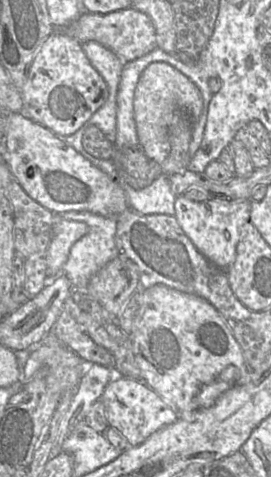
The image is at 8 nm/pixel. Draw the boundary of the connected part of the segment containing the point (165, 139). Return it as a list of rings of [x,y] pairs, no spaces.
[[[150,63],[142,72],[134,92],[133,112],[141,150],[150,160],[161,164],[171,151],[171,118],[190,117],[194,123],[198,120],[201,111],[201,93],[187,76],[170,64]]]

